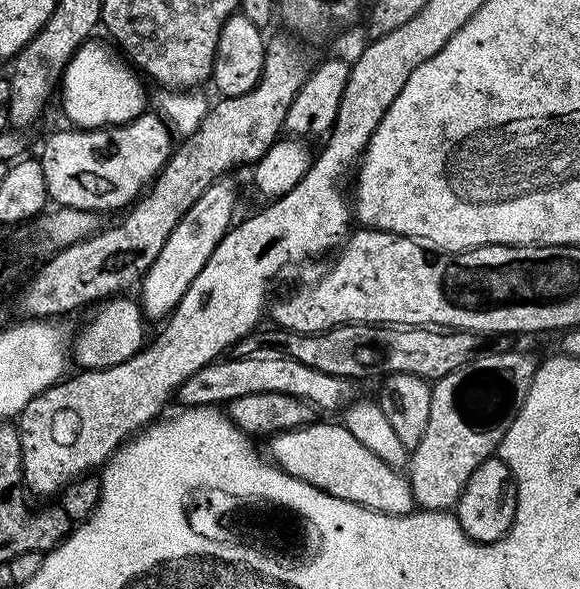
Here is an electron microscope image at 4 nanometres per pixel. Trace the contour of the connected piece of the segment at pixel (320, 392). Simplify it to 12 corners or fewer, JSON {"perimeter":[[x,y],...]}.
{"perimeter":[[276,351],[218,359],[175,390],[185,407],[273,392],[321,411],[346,378]]}

